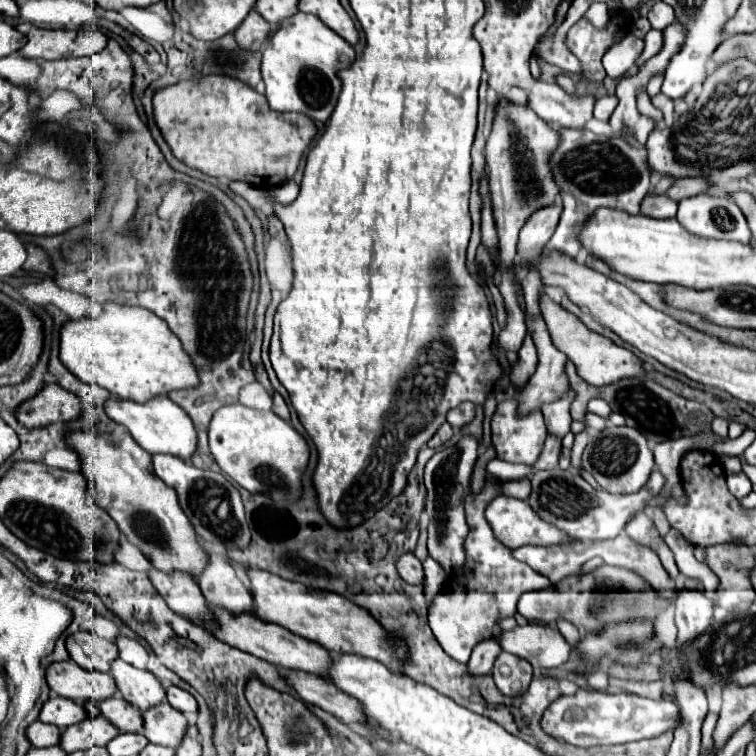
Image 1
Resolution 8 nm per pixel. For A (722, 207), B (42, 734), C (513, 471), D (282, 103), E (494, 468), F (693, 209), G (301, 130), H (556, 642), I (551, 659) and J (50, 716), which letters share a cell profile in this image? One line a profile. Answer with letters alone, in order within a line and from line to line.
A F
B
C E
D
G
H I
J

